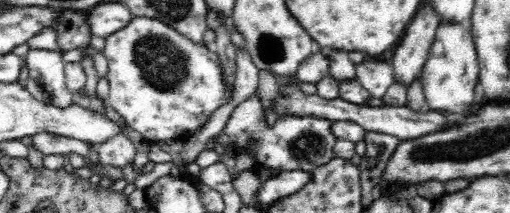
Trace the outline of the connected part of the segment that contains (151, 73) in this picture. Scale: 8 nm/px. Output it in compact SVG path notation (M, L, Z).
M133 17L121 30L111 33L100 44L108 60L106 77L110 91L106 103L150 143L182 141L195 134L217 108L229 104L235 96L235 85L225 81L225 68L213 47L193 41L156 18Z

